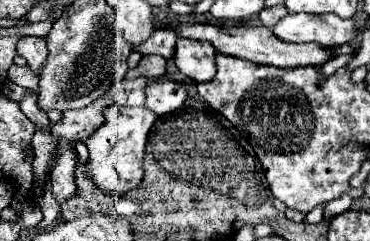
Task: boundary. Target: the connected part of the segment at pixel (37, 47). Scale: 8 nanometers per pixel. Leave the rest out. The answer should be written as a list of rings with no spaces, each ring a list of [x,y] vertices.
[[[21,37],[17,43],[17,53],[25,57],[29,69],[39,75],[39,67],[45,63],[47,57],[47,45],[43,37]]]

